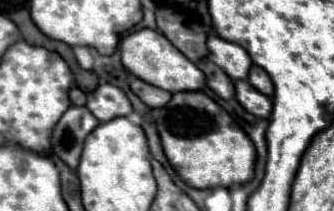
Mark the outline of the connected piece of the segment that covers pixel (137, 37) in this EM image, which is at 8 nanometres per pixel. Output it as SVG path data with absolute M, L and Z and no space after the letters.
M137 30L131 32L121 42L121 62L123 66L141 78L143 82L149 82L153 86L159 86L167 92L183 92L183 90L201 90L205 86L205 74L189 60L185 54L181 54L161 32L157 30Z

